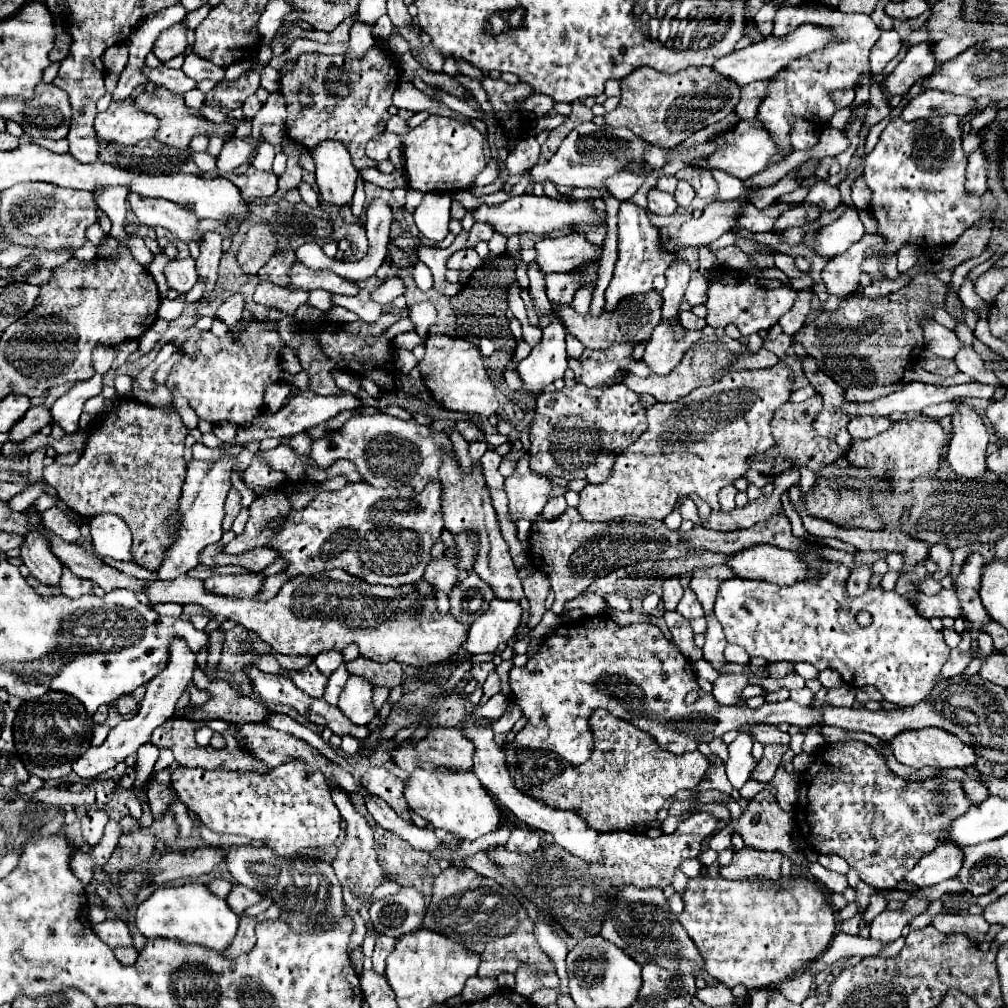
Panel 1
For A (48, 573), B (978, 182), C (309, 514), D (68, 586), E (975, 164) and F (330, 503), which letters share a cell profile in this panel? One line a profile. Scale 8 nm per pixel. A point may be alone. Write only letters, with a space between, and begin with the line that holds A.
A
B E
C F
D

